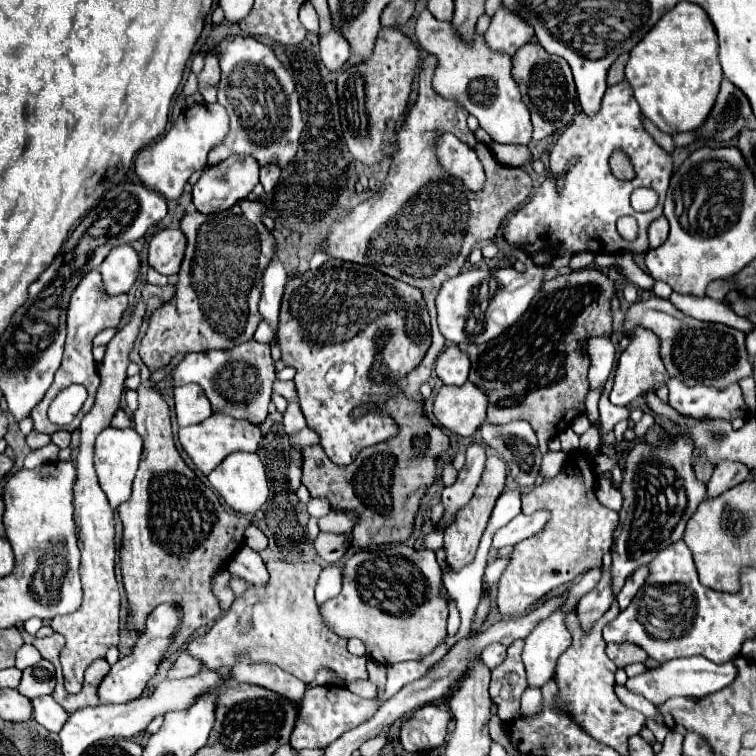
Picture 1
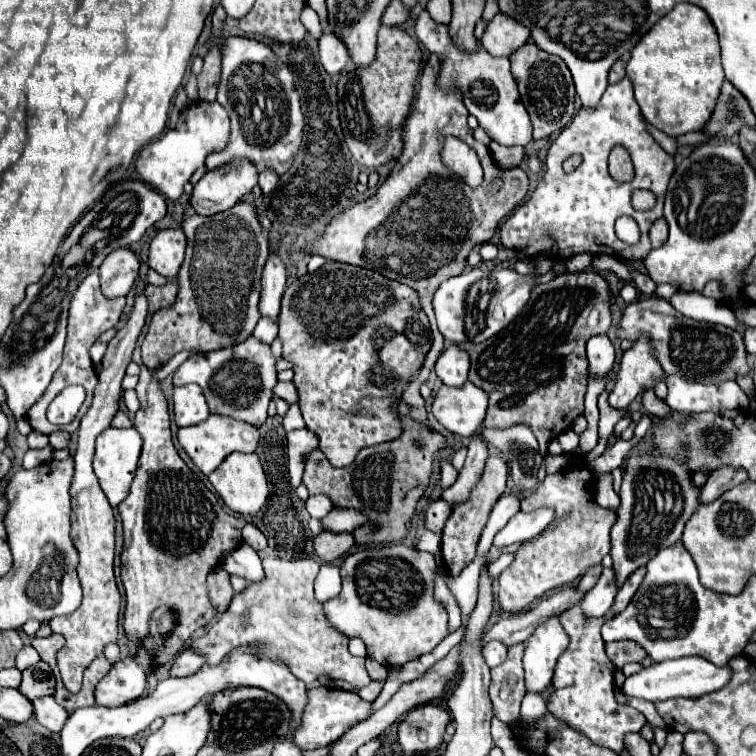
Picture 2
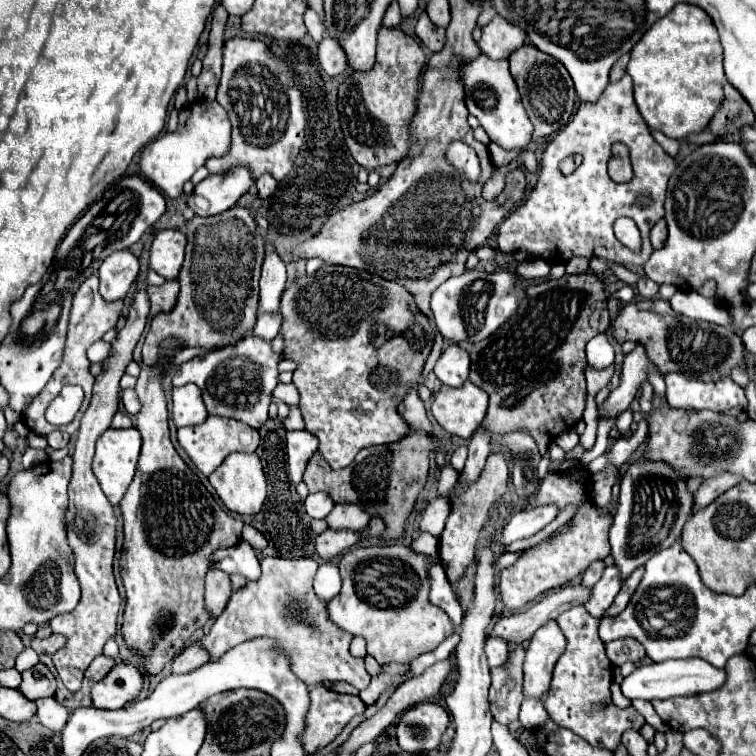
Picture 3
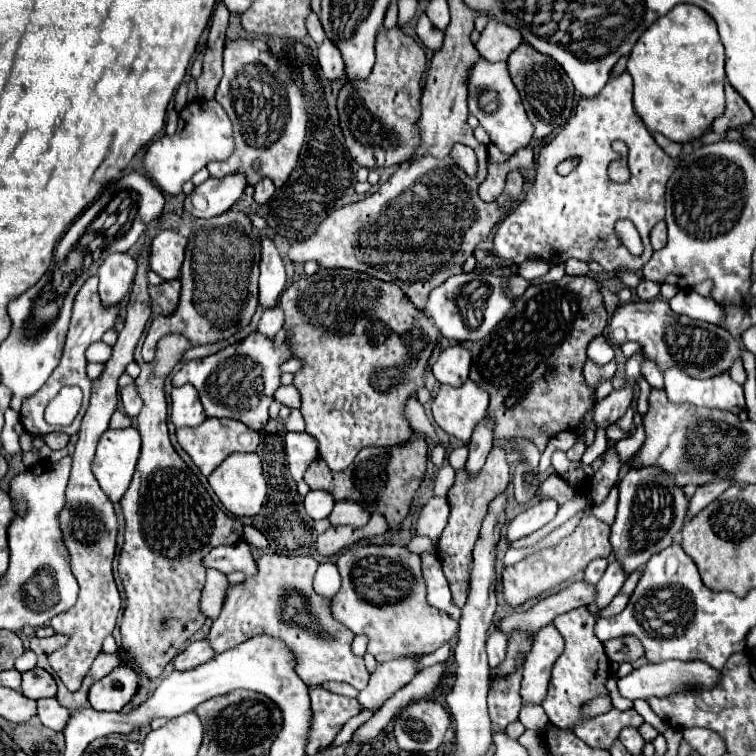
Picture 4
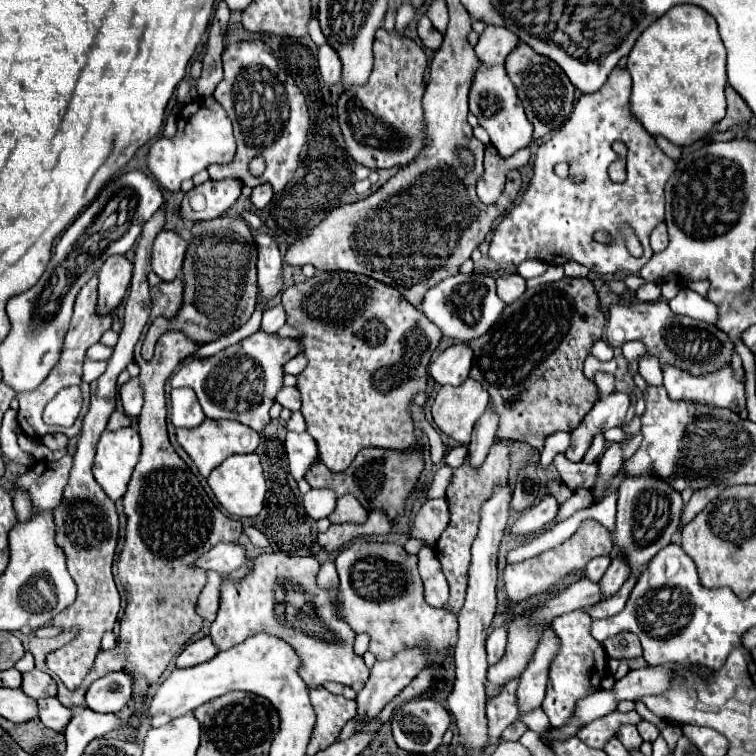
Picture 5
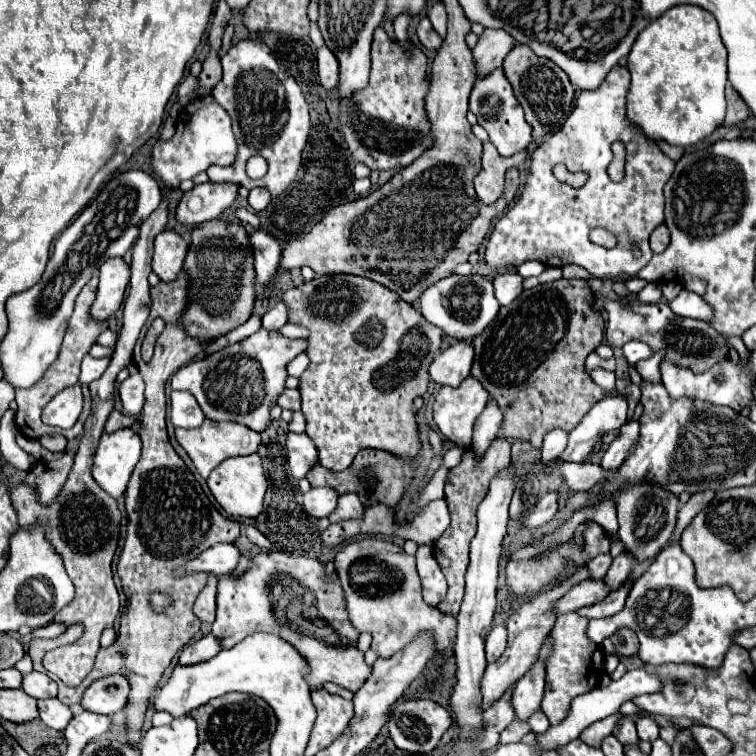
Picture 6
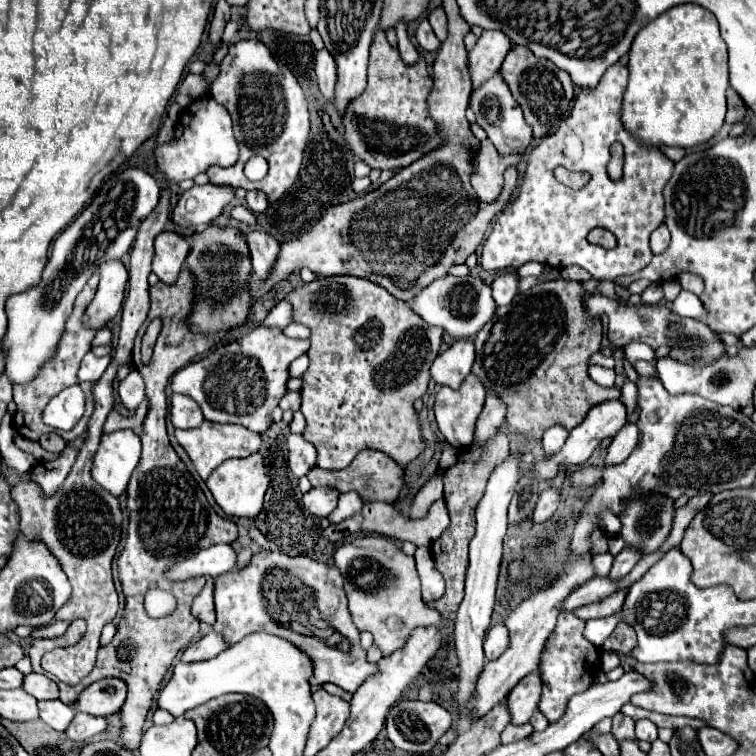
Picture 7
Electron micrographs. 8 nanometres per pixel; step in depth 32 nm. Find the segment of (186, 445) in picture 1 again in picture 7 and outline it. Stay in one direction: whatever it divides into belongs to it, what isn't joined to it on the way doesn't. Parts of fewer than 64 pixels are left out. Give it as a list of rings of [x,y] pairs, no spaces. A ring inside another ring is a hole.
[[[204,420],[198,428],[192,428],[192,430],[176,430],[176,440],[190,456],[190,460],[202,480],[206,480],[212,474],[212,470],[228,458],[246,458],[246,456],[258,452],[260,442],[262,442],[260,434],[254,434],[254,432],[246,430],[244,426],[216,424],[216,422],[208,422],[208,420]]]

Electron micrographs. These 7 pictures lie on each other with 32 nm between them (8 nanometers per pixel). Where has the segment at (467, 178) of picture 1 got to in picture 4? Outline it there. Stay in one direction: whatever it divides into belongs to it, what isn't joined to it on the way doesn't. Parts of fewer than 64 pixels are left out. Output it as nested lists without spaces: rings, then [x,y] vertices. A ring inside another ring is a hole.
[[[456,144],[456,148],[452,148],[452,158],[456,160],[456,164],[460,164],[462,170],[466,170],[470,176],[476,174],[476,154],[472,152],[472,148],[464,146],[464,144]]]

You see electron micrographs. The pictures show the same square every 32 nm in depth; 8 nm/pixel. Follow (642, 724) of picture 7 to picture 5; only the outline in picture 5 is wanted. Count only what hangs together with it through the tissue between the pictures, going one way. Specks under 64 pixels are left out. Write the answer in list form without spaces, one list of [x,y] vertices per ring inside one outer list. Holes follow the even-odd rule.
[[[640,720],[638,722],[638,732],[640,732],[642,740],[646,740],[646,742],[654,742],[658,738],[658,734],[660,734],[660,730],[648,720]]]

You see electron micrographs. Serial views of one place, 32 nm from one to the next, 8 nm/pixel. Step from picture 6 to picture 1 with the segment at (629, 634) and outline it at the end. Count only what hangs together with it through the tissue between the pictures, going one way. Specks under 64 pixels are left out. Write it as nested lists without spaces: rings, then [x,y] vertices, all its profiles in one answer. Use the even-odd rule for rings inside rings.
[[[624,642],[622,644],[608,644],[606,654],[618,668],[624,668],[632,662],[646,662],[646,658],[648,658],[648,654],[640,646],[624,644]]]

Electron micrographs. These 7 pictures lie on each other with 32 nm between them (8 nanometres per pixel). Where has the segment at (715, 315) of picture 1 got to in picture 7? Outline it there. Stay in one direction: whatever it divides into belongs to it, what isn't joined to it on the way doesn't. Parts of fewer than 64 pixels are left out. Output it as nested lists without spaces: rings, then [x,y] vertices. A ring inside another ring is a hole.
[[[682,290],[678,294],[678,298],[670,304],[672,312],[676,312],[678,316],[686,316],[686,318],[694,318],[694,320],[704,320],[704,308],[700,304],[700,298],[688,290]]]

